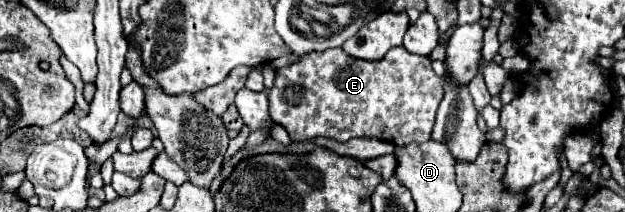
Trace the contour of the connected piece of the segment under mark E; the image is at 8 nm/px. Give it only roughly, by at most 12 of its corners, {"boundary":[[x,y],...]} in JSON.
{"boundary":[[394,47],[310,51],[276,71],[294,141],[430,139],[444,79]]}

